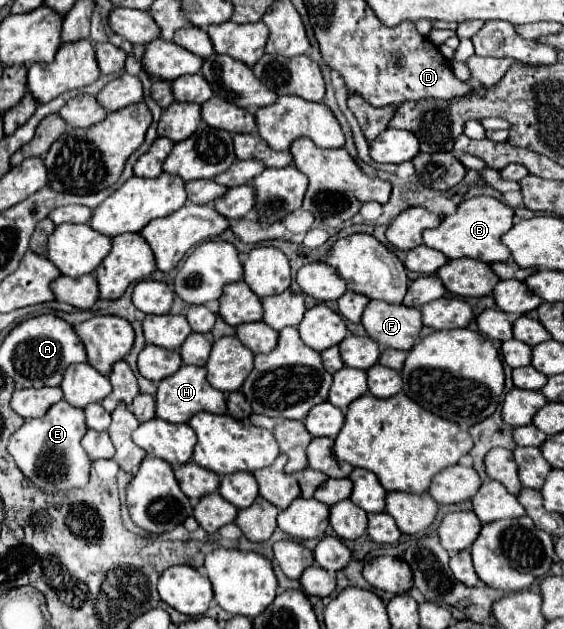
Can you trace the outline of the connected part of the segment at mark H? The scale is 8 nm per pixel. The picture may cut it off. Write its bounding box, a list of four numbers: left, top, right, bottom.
[157,364,227,424]

